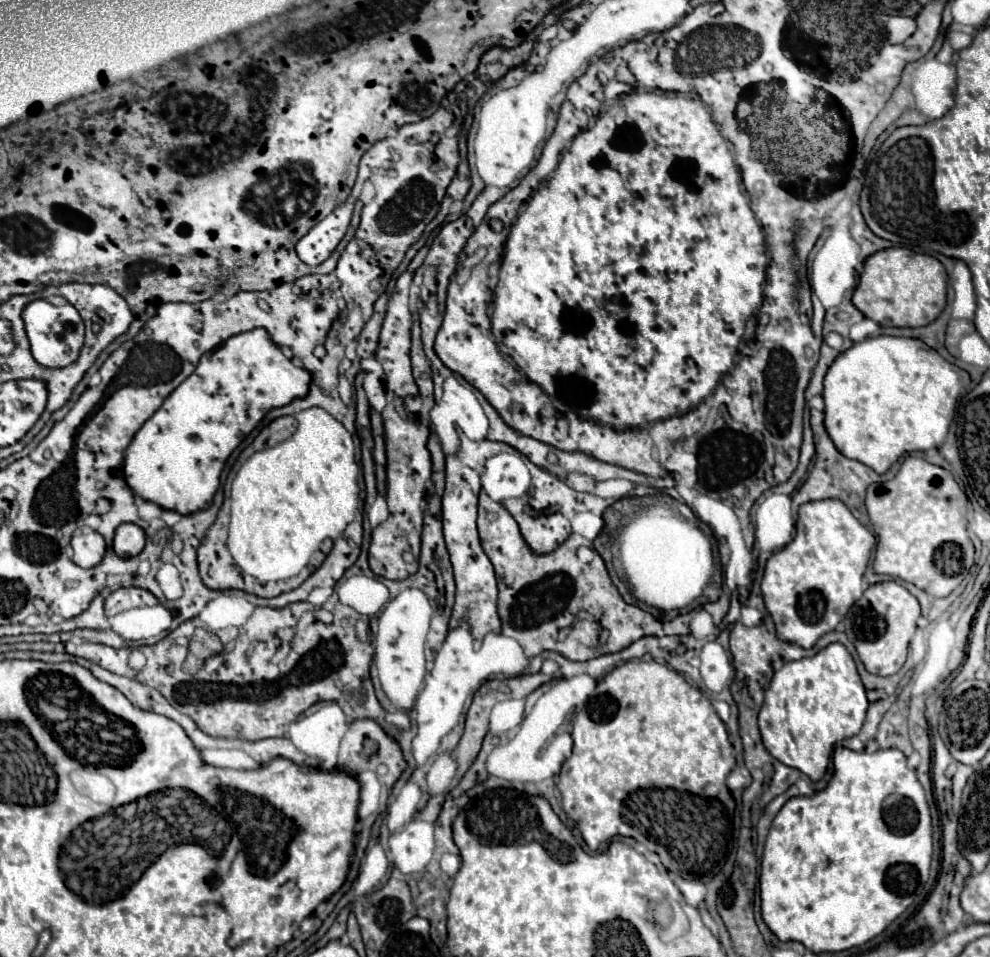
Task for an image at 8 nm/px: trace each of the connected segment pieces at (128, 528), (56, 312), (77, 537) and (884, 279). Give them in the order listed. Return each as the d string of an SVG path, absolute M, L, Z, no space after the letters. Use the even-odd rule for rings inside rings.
M121 524L113 538L113 550L121 558L137 556L145 546L145 532L135 524Z
M33 300L23 310L23 322L29 336L31 352L43 368L65 368L79 358L79 350L85 338L85 326L79 312L71 306L53 306L45 300Z
M85 532L85 534L73 534L71 538L73 548L73 562L81 568L93 568L101 562L105 554L105 540L97 532Z
M887 248L865 260L853 292L853 304L881 326L919 328L931 324L943 312L945 296L947 272L937 258L907 248Z

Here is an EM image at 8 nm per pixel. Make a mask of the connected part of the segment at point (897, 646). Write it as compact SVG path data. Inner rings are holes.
M879 582L865 590L865 594L851 606L843 624L845 634L853 642L867 672L877 676L891 676L901 670L907 658L907 646L917 628L921 608L917 598L897 582Z

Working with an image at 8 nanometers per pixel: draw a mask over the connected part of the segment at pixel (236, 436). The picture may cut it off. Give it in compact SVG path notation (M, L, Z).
M263 328L231 336L219 350L201 356L195 372L135 432L123 460L127 486L135 496L183 516L207 510L229 454L271 408L307 394L309 382L309 372L287 360Z

